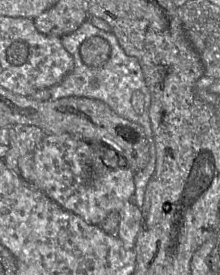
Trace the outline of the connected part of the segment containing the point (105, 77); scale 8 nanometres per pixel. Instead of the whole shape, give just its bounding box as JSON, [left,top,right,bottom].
[49,17,156,208]

